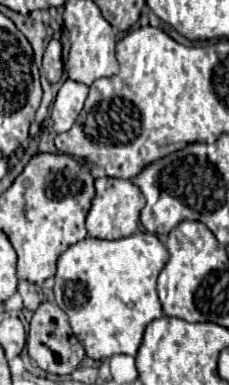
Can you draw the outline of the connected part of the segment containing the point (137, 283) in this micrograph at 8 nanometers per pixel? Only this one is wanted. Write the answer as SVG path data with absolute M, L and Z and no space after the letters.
M137 232L127 238L119 240L99 240L99 238L85 238L71 248L67 248L57 260L57 274L55 274L55 302L57 306L69 316L69 324L81 346L85 348L87 356L93 360L111 358L115 354L135 356L143 332L149 322L163 316L161 302L157 296L157 276L169 260L167 248L159 242L157 236L147 232Z

